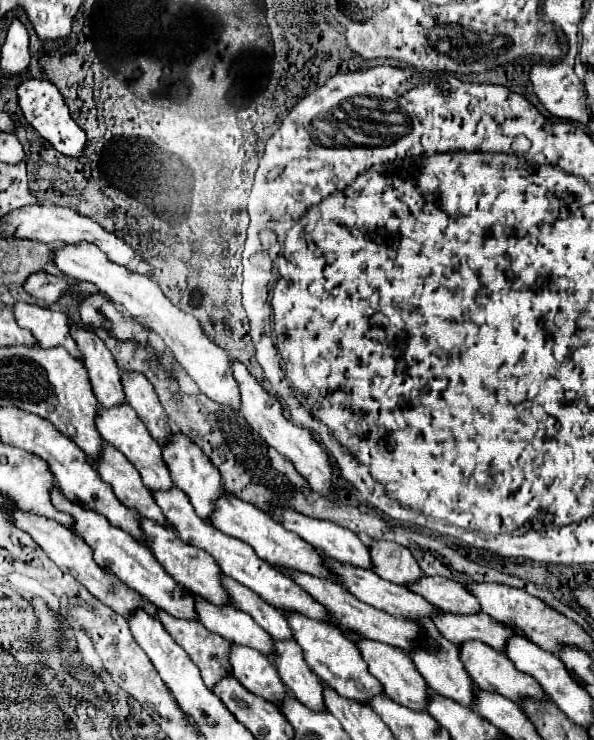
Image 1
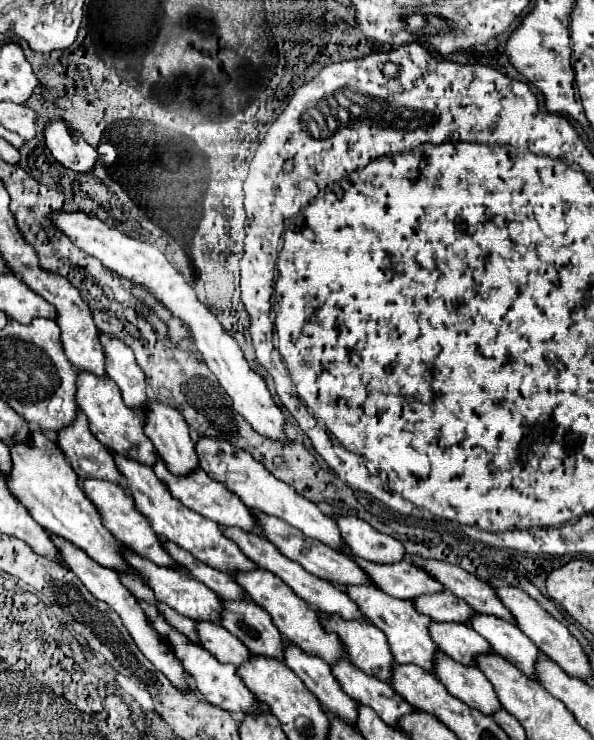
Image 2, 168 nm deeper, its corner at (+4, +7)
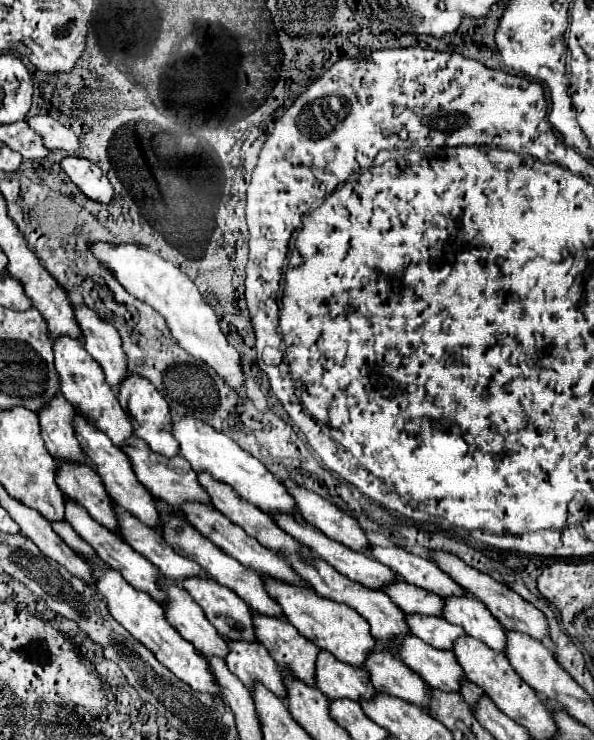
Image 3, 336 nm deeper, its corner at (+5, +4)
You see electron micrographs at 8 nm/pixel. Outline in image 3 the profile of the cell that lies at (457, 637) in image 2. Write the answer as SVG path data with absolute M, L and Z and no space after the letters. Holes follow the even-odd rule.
M407 614L407 624L413 636L419 636L429 646L451 650L455 640L465 636L465 630L449 624L441 616L423 616L423 614Z

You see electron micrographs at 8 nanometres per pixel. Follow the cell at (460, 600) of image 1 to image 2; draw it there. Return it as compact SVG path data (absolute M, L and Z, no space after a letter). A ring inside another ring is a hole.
M342 545L342 549L338 551L348 555L368 575L370 583L374 583L390 597L414 599L424 593L442 591L442 585L438 585L438 581L434 581L426 571L420 571L410 561L398 561L394 565L378 565L378 563L362 561L360 557L354 557L348 545Z

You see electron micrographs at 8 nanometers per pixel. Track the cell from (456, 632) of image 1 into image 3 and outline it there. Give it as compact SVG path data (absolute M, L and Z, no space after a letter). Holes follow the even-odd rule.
M403 580L383 588L383 592L387 592L391 596L391 600L407 614L441 616L441 608L445 606L445 600L441 596L437 596L433 592L425 592L423 588L417 588Z

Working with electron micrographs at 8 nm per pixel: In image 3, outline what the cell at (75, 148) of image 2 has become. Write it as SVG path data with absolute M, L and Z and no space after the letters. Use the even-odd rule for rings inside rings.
M67 156L61 160L61 170L81 188L81 192L93 200L109 202L113 198L113 188L105 178L103 170L87 158Z

